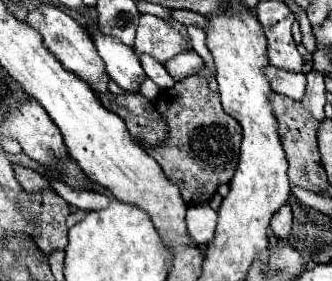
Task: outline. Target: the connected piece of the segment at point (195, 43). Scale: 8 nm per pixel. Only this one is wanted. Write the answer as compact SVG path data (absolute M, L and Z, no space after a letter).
M196 25L186 27L193 50L203 59L204 64L216 74L213 57L206 46L206 34Z

